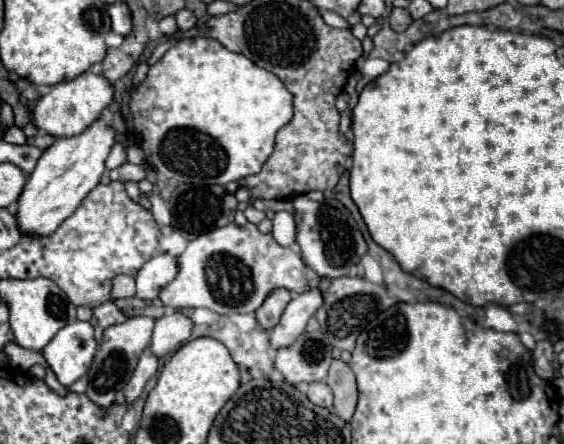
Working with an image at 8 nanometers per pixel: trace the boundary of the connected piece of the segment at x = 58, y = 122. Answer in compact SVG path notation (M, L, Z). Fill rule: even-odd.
M83 73L75 79L57 83L47 95L43 95L33 109L33 123L53 137L73 137L83 133L93 121L97 121L105 107L113 101L113 85L95 73Z

